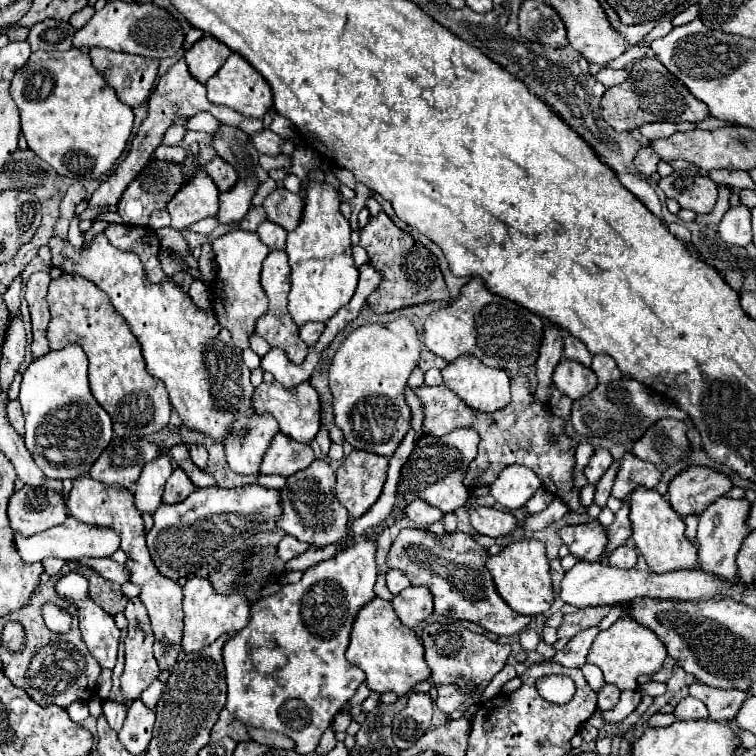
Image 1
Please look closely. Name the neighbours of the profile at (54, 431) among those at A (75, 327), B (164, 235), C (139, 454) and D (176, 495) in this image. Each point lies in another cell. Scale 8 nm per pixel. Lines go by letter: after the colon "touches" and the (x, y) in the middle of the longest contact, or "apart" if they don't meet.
A: touches (88, 380)
B: apart
C: touches (100, 453)
D: apart

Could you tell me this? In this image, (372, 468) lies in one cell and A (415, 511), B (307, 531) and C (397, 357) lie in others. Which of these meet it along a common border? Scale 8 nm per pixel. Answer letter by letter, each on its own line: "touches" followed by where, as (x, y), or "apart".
A: apart
B: touches (338, 499)
C: touches (371, 452)

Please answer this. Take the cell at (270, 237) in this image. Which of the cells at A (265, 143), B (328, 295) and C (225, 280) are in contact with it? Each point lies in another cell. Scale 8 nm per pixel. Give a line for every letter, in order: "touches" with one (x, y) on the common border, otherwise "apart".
A: apart
B: touches (285, 240)
C: touches (262, 241)

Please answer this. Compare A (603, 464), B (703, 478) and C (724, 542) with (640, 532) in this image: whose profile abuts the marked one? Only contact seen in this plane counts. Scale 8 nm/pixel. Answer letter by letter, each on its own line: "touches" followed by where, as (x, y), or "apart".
A: apart
B: touches (672, 509)
C: touches (697, 556)

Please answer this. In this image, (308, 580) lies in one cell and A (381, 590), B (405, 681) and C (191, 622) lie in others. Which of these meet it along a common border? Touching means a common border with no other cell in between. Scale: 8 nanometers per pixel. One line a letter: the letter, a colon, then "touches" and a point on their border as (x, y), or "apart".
A: touches (374, 585)
B: touches (349, 642)
C: touches (246, 623)

